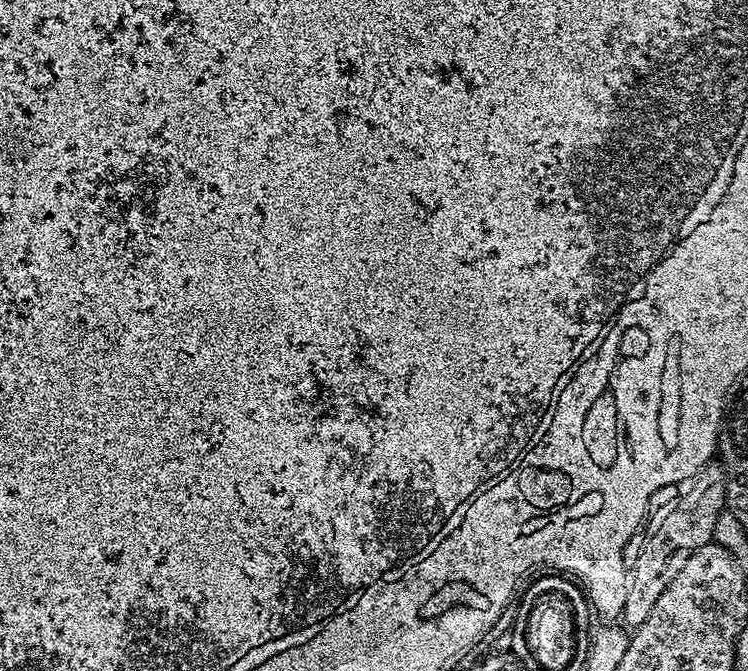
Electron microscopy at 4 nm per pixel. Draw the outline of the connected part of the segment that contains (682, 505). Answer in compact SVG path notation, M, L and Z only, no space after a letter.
M709 462L705 468L701 468L691 480L681 480L675 485L676 497L672 501L664 500L660 508L653 507L646 517L646 523L636 535L630 538L630 542L624 548L624 569L628 575L626 586L626 606L622 613L622 620L629 629L635 630L650 618L650 610L654 610L654 602L662 598L662 590L678 578L682 566L690 562L690 554L702 550L702 546L713 543L714 526L718 526L720 513L725 511L724 502L724 469L719 463Z

